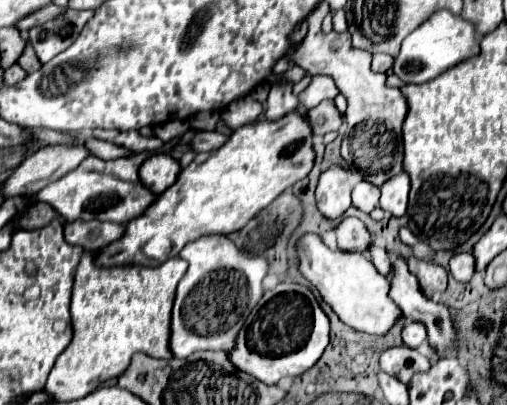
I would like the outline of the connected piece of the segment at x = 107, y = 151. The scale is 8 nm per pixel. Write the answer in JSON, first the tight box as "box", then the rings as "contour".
{"box":[86,137,132,159],"contour":[[[88,137],[86,143],[90,143],[90,151],[94,151],[94,155],[100,159],[118,159],[118,157],[130,157],[132,155],[132,151],[128,151],[124,147],[118,147],[114,143],[100,141],[94,137]]]}

